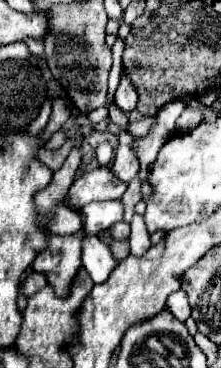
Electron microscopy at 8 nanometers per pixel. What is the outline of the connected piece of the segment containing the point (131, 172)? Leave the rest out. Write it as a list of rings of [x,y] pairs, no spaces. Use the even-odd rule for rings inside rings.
[[[122,131],[118,135],[118,147],[116,147],[116,155],[114,155],[114,163],[108,167],[116,179],[120,179],[122,183],[130,181],[136,173],[138,173],[138,159],[134,155],[134,151],[130,149],[134,137],[128,135],[126,131]]]

